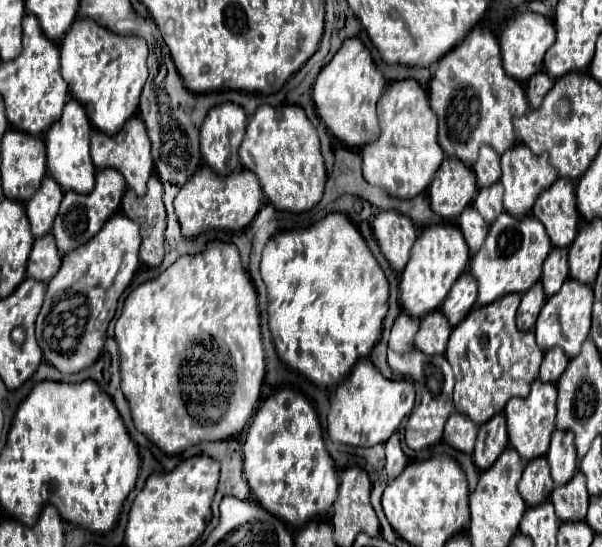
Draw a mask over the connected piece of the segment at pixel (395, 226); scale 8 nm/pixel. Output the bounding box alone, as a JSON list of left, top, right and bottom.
[372,210,416,272]

